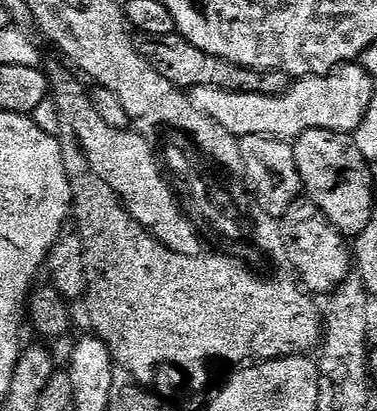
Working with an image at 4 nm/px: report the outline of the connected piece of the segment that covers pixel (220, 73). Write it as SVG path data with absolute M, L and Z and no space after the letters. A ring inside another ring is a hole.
M146 34L136 39L137 51L153 65L156 70L171 84L182 88L195 86L210 86L220 90L230 90L236 94L266 94L275 96L285 94L293 87L294 79L287 72L275 72L274 70L252 70L246 66L240 66L234 62L223 60L219 56L211 56L203 52L203 48L195 48L186 38L180 34L168 34L167 36L151 36Z

